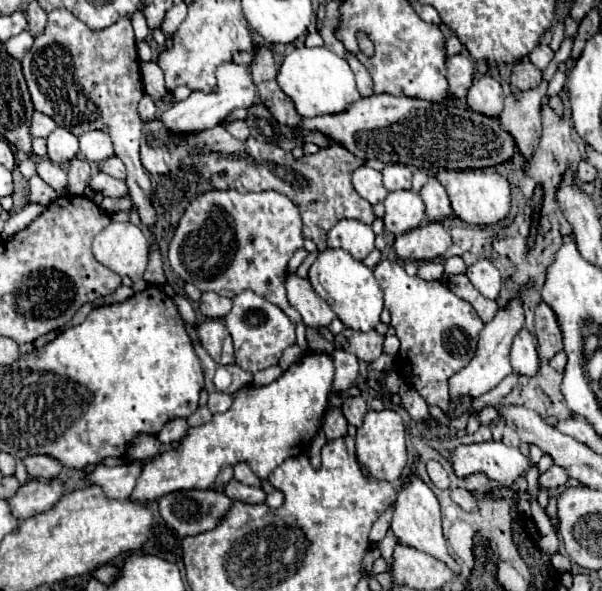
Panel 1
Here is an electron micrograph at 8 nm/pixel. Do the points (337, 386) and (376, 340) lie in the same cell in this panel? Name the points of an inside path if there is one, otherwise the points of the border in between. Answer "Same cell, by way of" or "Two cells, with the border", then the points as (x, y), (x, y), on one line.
Two cells, with the border (333, 349), (342, 349), (346, 352), (349, 352), (350, 354), (355, 354), (356, 358), (359, 358), (361, 364)

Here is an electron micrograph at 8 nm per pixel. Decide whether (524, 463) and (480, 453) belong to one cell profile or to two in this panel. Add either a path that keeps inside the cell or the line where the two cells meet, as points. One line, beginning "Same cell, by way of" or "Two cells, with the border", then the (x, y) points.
Same cell, by way of (482, 452)

